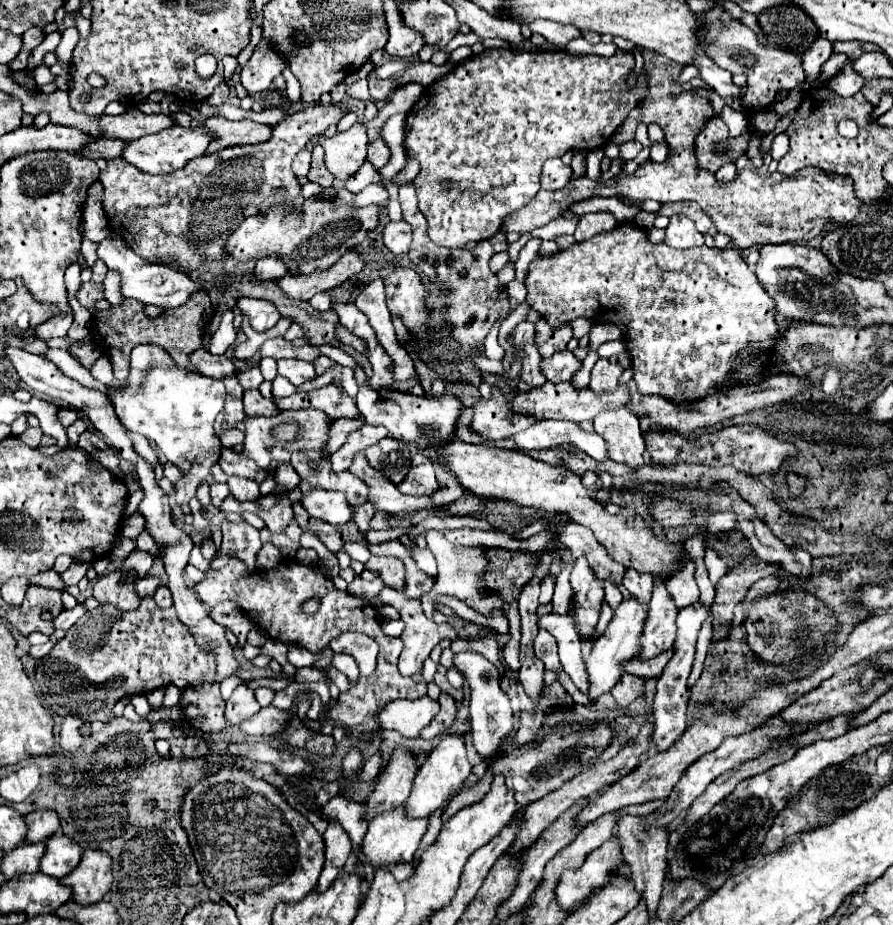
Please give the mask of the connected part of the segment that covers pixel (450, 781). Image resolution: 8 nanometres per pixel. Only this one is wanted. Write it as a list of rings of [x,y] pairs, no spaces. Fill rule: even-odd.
[[[456,734],[444,736],[418,770],[418,776],[412,786],[412,794],[406,800],[406,814],[412,818],[430,816],[434,810],[438,810],[450,798],[450,794],[454,794],[462,788],[462,782],[470,776],[470,770],[472,770],[472,766],[466,758],[464,738],[456,736]]]

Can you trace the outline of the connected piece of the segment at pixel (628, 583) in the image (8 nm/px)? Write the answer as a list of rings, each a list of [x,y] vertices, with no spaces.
[[[628,568],[624,572],[624,582],[622,584],[628,588],[628,592],[634,598],[638,598],[646,606],[648,600],[650,600],[652,588],[654,588],[654,580],[656,580],[654,574],[644,574],[644,572],[638,572],[638,570]]]

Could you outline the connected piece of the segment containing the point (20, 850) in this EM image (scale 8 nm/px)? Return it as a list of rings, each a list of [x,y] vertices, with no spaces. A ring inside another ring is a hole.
[[[22,842],[22,846],[16,846],[16,850],[10,850],[2,860],[2,874],[6,876],[6,880],[26,872],[38,872],[44,850],[46,842],[36,842],[36,844]]]

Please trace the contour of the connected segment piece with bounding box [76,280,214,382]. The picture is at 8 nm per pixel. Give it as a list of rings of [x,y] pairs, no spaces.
[[[90,280],[90,282],[84,282],[80,286],[76,298],[84,308],[92,310],[92,338],[98,342],[98,346],[104,352],[110,354],[110,362],[114,366],[114,376],[116,376],[118,382],[126,380],[128,366],[130,366],[130,352],[138,344],[162,346],[176,360],[178,366],[186,366],[186,368],[194,370],[194,366],[190,364],[188,356],[190,356],[190,352],[200,348],[200,338],[202,338],[206,326],[210,324],[210,320],[214,316],[214,308],[212,308],[212,302],[210,302],[206,292],[194,294],[184,306],[166,310],[160,318],[154,318],[154,320],[144,314],[144,304],[142,302],[130,300],[130,298],[124,298],[124,302],[118,308],[112,306],[106,312],[96,312],[94,310],[94,302],[104,298],[102,292],[104,292],[104,286],[100,282],[92,282]]]

